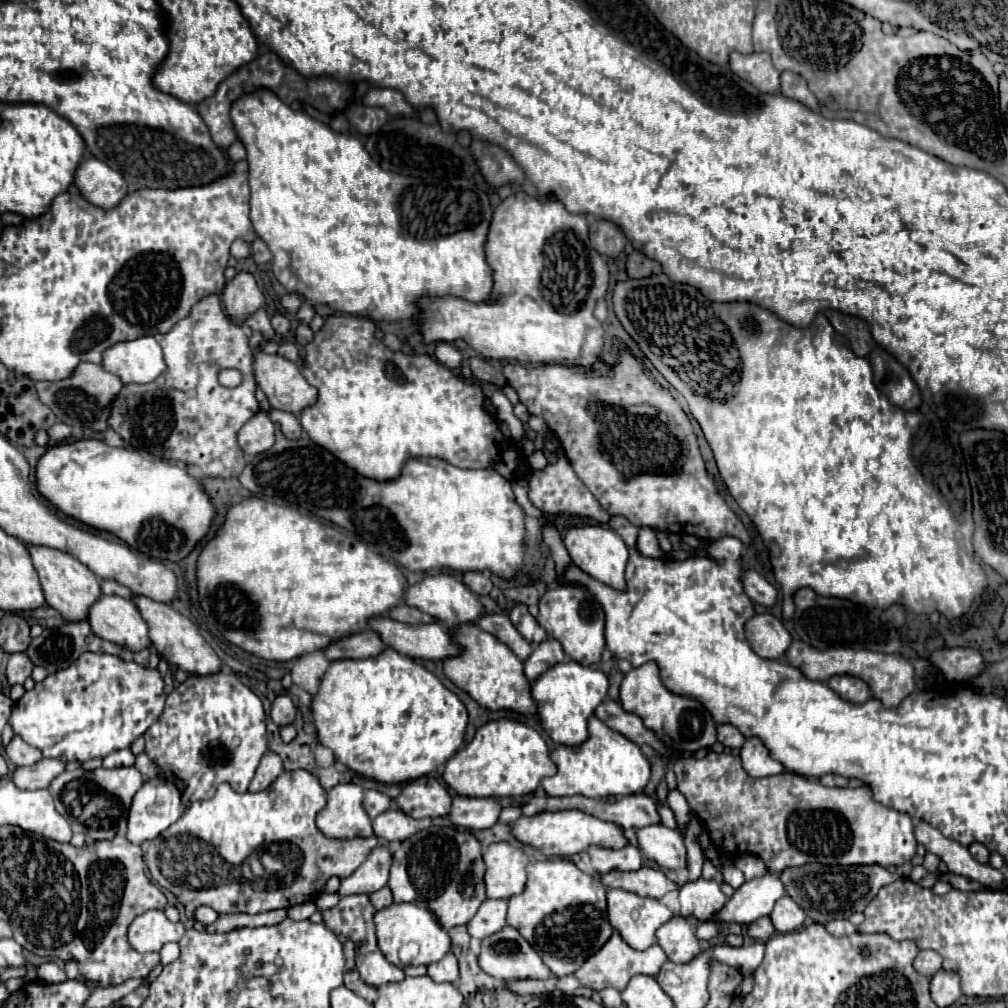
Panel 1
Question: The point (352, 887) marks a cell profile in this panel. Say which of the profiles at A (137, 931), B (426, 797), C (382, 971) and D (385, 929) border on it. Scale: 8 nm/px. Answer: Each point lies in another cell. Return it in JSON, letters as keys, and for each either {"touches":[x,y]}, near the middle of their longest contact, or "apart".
{"A":"apart","B":"apart","C":{"touches":[354,893]},"D":"apart"}

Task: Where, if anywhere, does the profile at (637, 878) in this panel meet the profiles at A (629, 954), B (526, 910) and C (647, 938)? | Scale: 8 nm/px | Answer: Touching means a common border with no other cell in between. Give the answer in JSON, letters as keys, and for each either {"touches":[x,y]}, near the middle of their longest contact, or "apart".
{"A":"apart","B":{"touches":[601,881]},"C":{"touches":[634,892]}}

